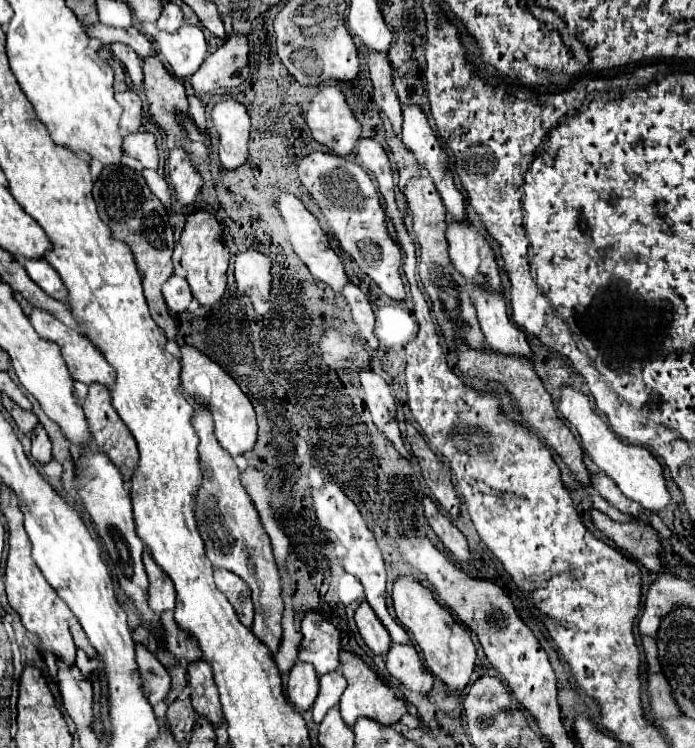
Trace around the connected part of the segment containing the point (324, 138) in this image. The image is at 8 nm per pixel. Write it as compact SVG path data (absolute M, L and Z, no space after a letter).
M336 86L320 88L308 108L306 122L312 138L338 156L352 154L362 132L360 122Z

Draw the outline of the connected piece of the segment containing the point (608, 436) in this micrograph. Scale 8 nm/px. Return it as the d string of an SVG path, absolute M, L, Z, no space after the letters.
M570 386L562 388L558 410L580 432L582 446L590 454L590 458L594 460L594 464L606 476L610 476L616 482L616 486L624 492L626 498L632 498L642 508L652 510L652 512L662 510L670 502L670 494L666 490L666 482L664 482L664 476L662 476L660 462L646 448L634 446L634 444L628 444L628 442L620 440L610 430L610 426L606 426L606 422L590 408L590 400L588 400L586 394L582 394L582 392L578 392L578 390L570 388Z

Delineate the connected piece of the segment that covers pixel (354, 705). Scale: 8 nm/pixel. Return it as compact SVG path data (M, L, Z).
M342 650L342 652L340 652L340 662L342 662L342 674L344 674L344 678L348 680L348 688L344 690L342 700L340 700L340 712L342 712L344 722L346 722L350 728L352 728L354 722L356 722L358 718L362 718L362 716L372 718L372 720L376 720L376 722L380 722L380 724L396 724L396 722L400 722L400 718L402 718L404 714L408 714L406 702L400 700L400 698L394 694L394 690L392 690L390 686L386 686L386 684L370 670L370 666L368 666L360 656Z

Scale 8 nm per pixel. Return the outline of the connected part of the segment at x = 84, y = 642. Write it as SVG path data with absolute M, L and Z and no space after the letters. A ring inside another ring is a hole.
M76 618L70 622L70 630L72 630L72 638L74 638L76 646L80 650L88 652L90 656L96 656L96 650L90 646L90 642L88 642L88 638L86 638L86 634L84 634L84 630L82 630L82 626L80 626L80 622Z

